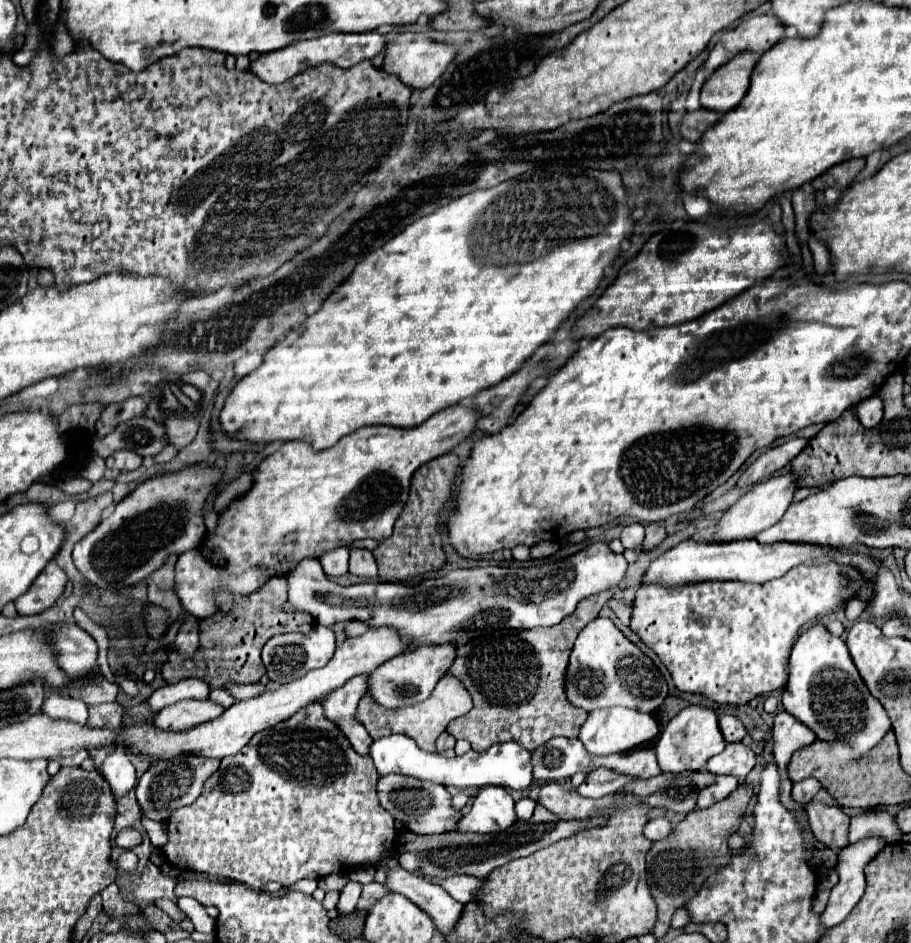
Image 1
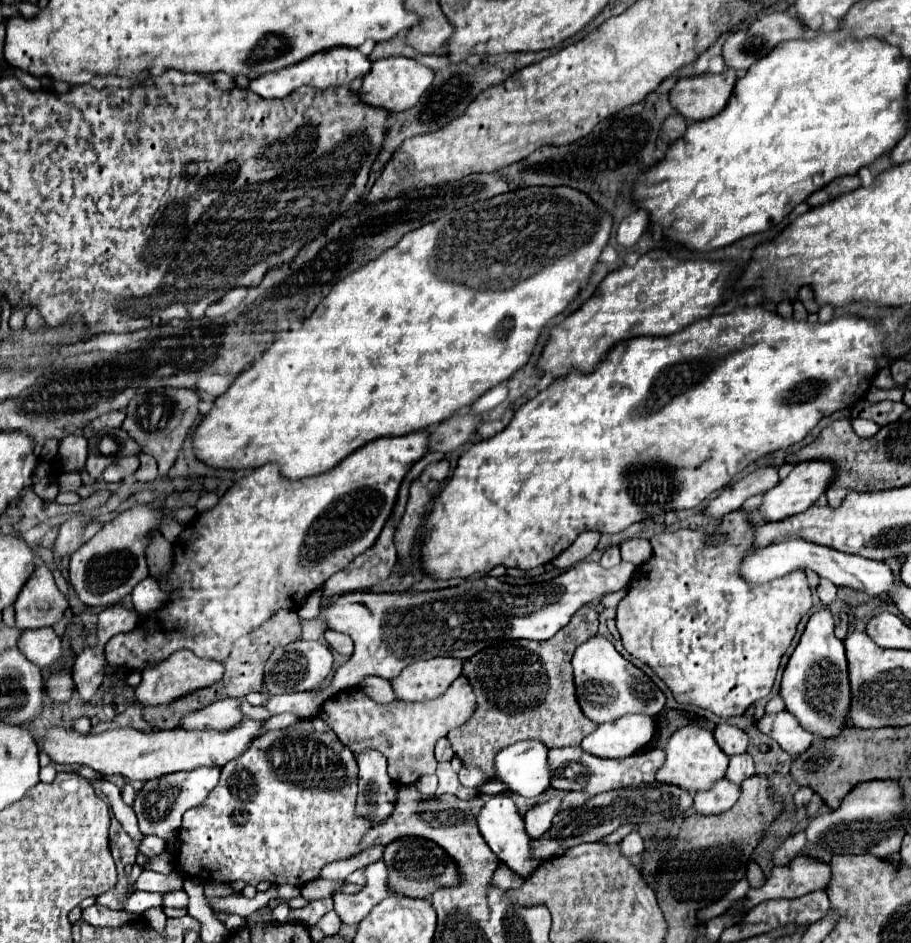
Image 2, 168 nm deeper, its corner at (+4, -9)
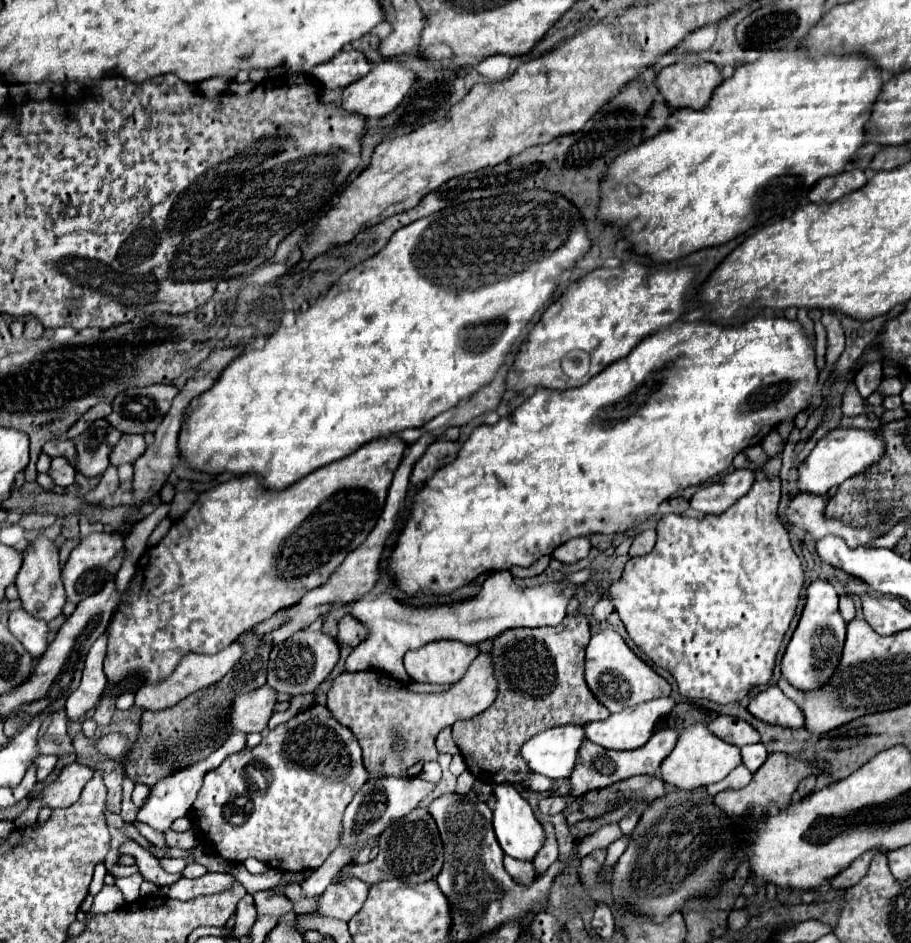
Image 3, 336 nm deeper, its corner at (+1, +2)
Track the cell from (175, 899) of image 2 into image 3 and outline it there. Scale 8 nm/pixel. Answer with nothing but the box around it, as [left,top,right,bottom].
[120,842,182,888]

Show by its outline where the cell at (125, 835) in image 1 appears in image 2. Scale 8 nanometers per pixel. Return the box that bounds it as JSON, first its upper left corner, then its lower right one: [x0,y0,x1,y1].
[139,837,165,857]

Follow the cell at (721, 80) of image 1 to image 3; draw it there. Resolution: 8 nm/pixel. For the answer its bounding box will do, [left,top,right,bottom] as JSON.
[656,54,722,110]

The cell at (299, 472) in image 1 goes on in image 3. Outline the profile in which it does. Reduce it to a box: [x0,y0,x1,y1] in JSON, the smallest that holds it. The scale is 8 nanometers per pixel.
[104,434,406,682]

